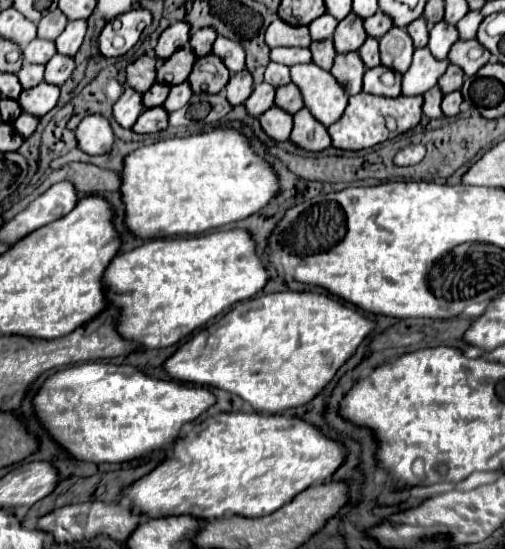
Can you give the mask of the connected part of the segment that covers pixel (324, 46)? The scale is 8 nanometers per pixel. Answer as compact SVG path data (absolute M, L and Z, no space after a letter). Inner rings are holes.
M322 40L322 42L312 42L310 44L310 52L312 52L312 62L320 68L326 68L330 70L332 68L332 62L334 62L334 56L336 56L336 50L334 50L334 44L332 40Z

